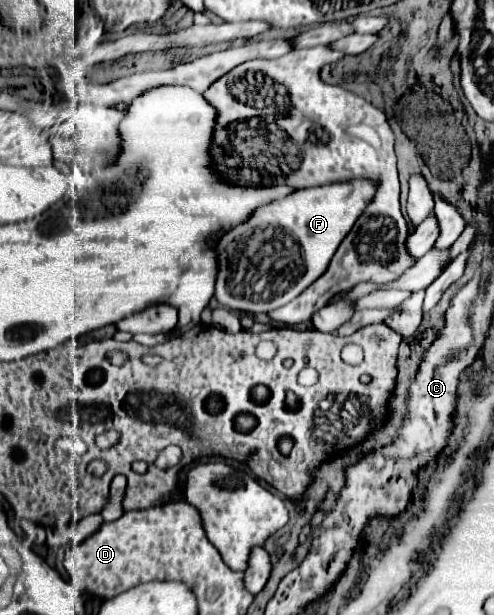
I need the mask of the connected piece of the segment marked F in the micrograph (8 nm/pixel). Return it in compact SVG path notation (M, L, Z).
M352 178L348 182L334 182L328 186L296 190L294 194L276 200L274 204L268 204L266 208L258 208L250 224L242 224L242 228L228 232L218 242L220 272L218 272L214 298L224 308L240 310L248 314L268 314L270 310L288 304L326 272L338 244L350 232L354 222L362 216L366 206L374 200L376 190L378 190L376 180Z

